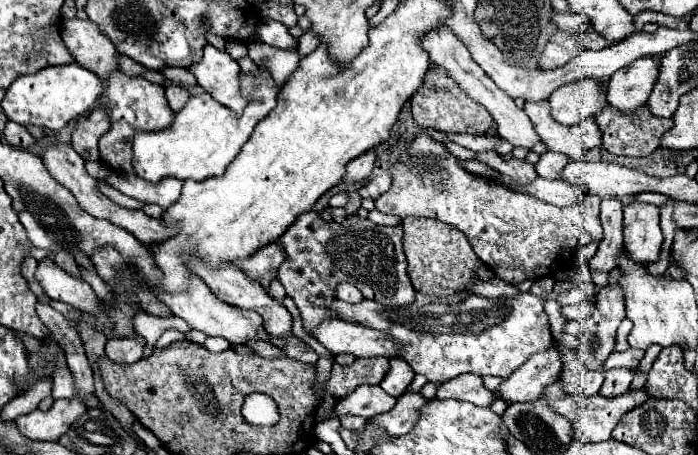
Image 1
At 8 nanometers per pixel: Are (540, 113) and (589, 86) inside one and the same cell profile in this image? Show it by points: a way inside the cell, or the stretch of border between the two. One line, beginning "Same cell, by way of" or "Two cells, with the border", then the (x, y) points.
Two cells, with the border (549, 99), (552, 117), (559, 124), (572, 126), (581, 123), (582, 121), (584, 121), (584, 119), (595, 118)

